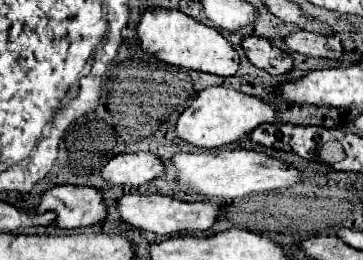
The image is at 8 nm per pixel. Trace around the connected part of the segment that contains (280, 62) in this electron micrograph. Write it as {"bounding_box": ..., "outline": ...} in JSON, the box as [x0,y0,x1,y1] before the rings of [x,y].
{"bounding_box":[241,36,293,76],"outline":[[[247,36],[241,42],[247,58],[257,66],[269,72],[271,76],[277,74],[287,74],[293,70],[293,56],[287,54],[285,50],[273,46],[269,40],[259,38],[259,36]]]}

